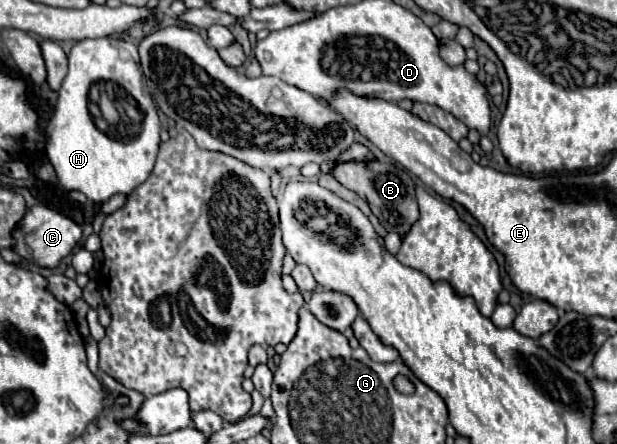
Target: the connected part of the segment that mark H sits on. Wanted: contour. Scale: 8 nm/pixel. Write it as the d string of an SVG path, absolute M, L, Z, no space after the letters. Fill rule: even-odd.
M117 37L83 39L73 45L73 49L69 53L69 73L57 93L53 117L49 119L47 129L45 129L47 157L57 173L59 183L67 191L81 191L91 201L103 203L119 193L129 195L135 187L139 187L147 179L147 175L151 175L151 167L155 165L155 157L157 157L157 149L159 149L161 121L159 121L157 107L143 83L143 73L139 67L137 45L133 45L125 39L117 39ZM99 81L111 81L115 85L115 103L117 103L117 109L121 111L121 121L117 125L113 125L113 129L107 129L107 131L97 129L97 125L89 113L89 89L93 83L99 83Z

